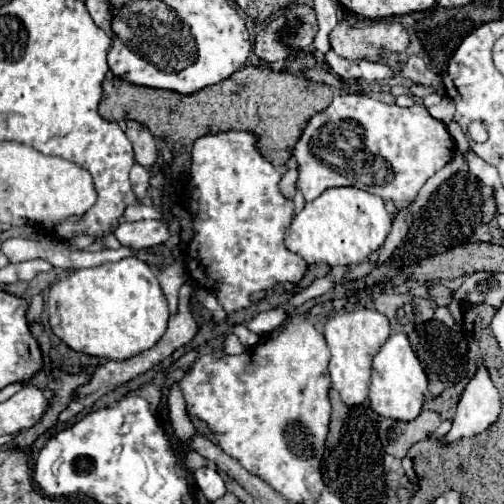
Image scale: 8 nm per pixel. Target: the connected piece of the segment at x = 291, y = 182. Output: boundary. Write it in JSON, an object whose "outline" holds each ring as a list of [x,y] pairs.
{"outline":[[[289,169],[279,183],[279,191],[289,199],[293,199],[293,193],[295,193],[295,181],[297,181],[297,169]]]}

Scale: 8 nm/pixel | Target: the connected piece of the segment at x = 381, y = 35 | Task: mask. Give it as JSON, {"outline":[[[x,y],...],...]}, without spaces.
{"outline":[[[343,19],[335,25],[335,29],[329,33],[329,43],[331,49],[341,55],[343,59],[357,61],[357,59],[367,59],[367,61],[381,61],[383,55],[401,55],[409,49],[409,33],[399,21],[389,21],[389,19],[369,19],[359,23],[353,23],[349,19]]]}

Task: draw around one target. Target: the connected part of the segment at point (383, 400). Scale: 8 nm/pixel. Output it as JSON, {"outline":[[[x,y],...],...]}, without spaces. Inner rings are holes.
{"outline":[[[393,331],[391,337],[379,347],[379,351],[373,357],[373,373],[369,385],[371,409],[387,419],[413,421],[423,409],[425,391],[427,391],[427,377],[409,345],[407,335],[401,331]]]}

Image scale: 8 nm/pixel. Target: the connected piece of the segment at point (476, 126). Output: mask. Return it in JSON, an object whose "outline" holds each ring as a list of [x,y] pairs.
{"outline":[[[480,121],[470,123],[468,133],[470,138],[476,142],[485,142],[488,139],[488,132]]]}

